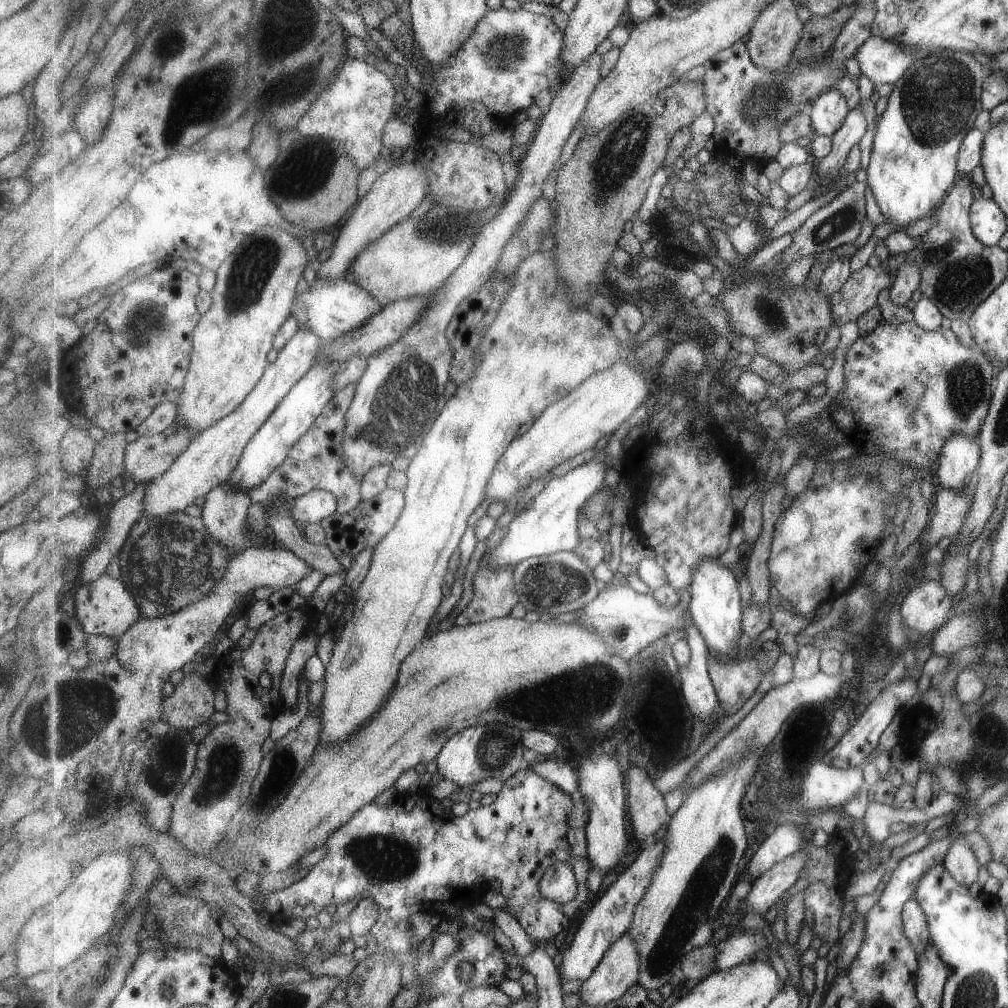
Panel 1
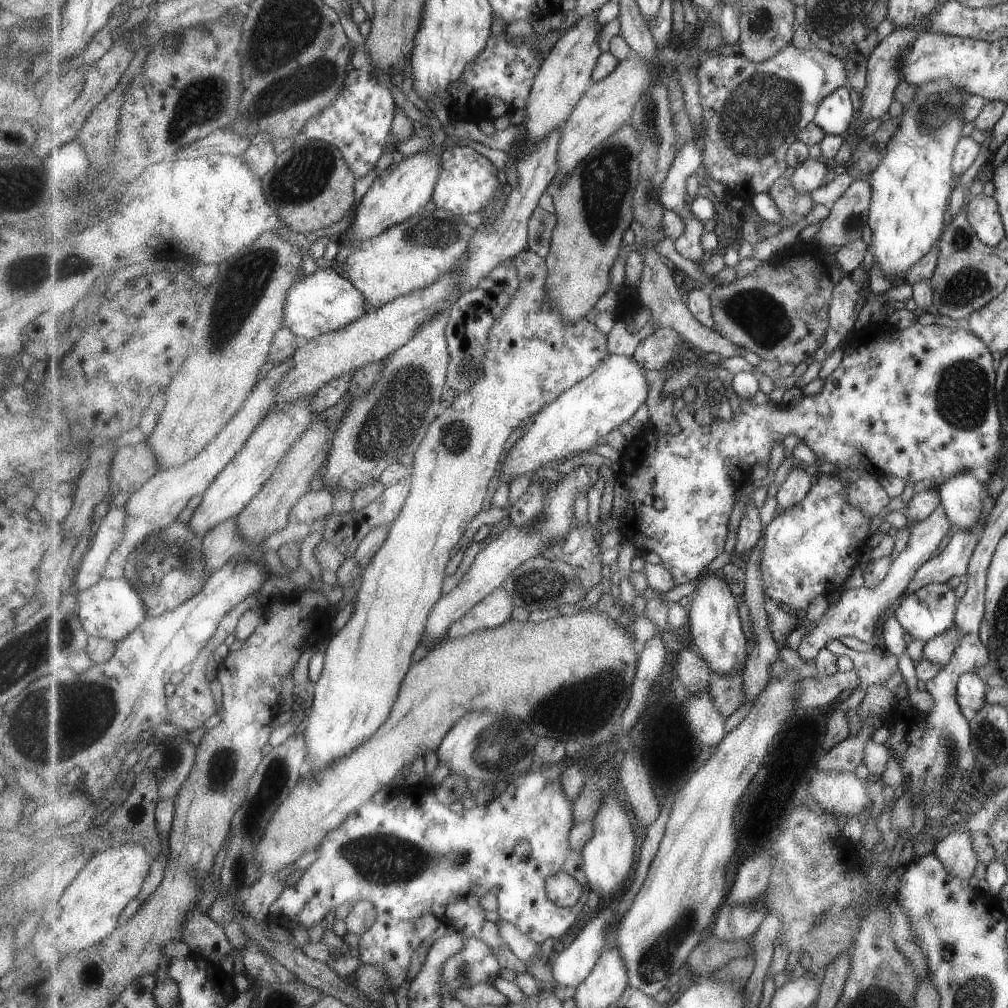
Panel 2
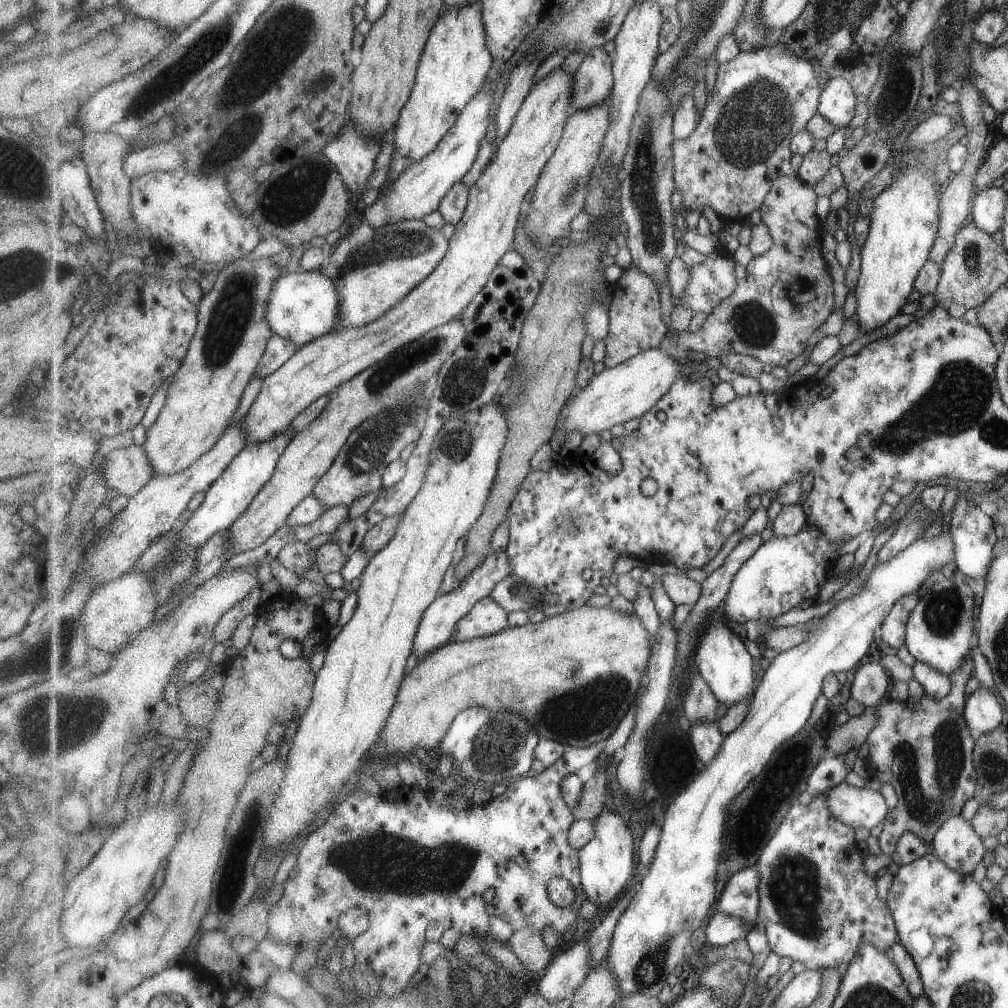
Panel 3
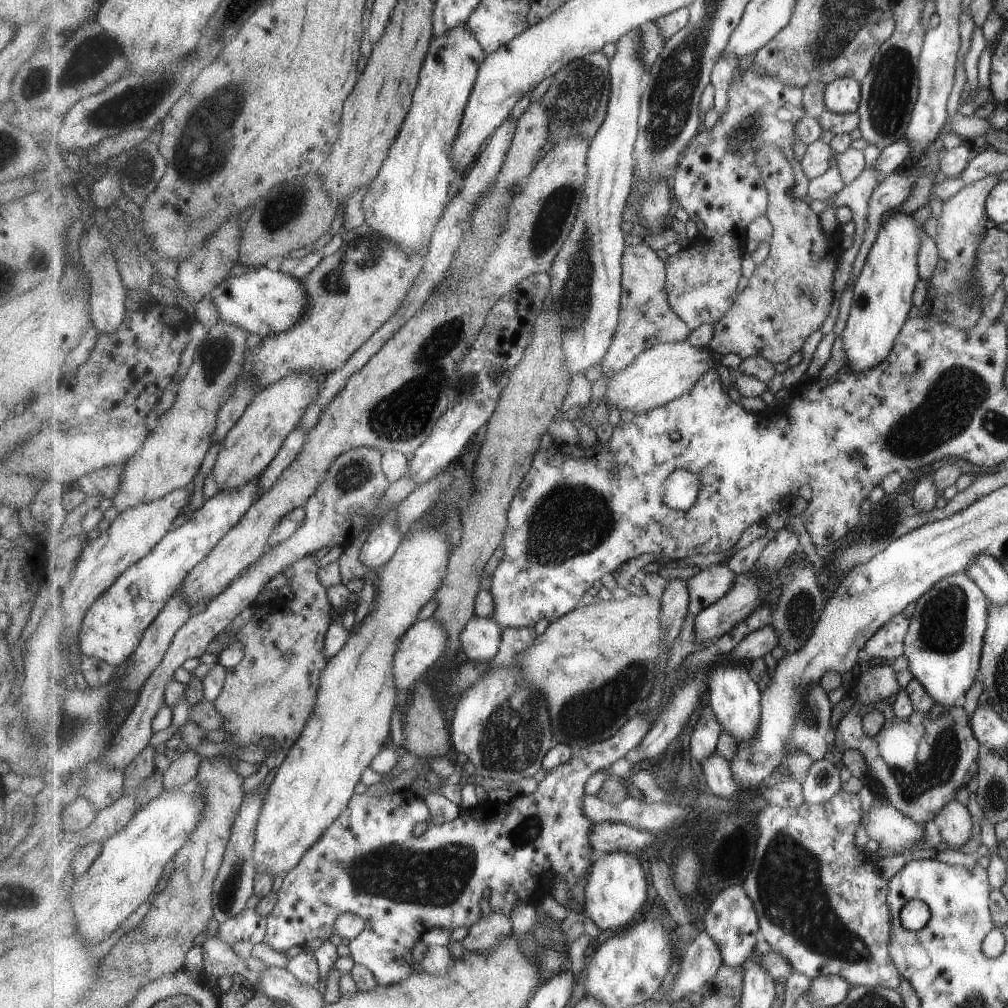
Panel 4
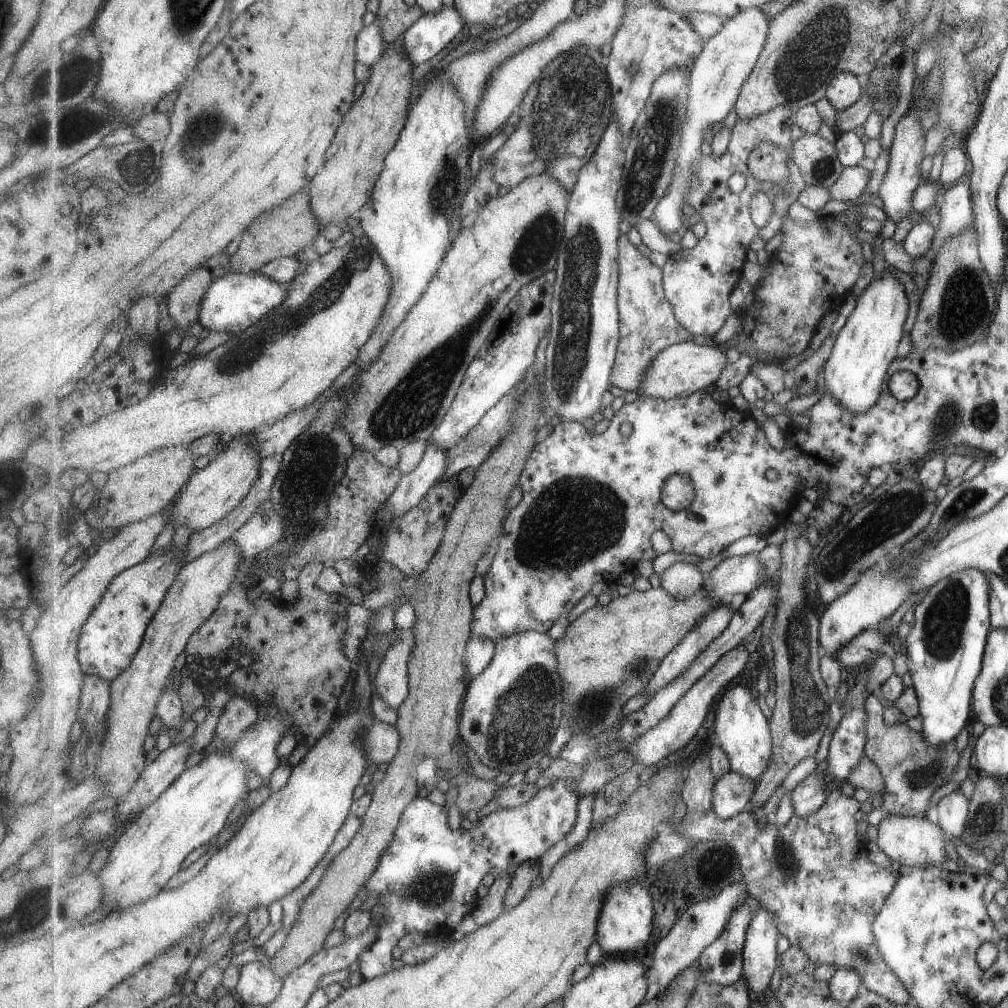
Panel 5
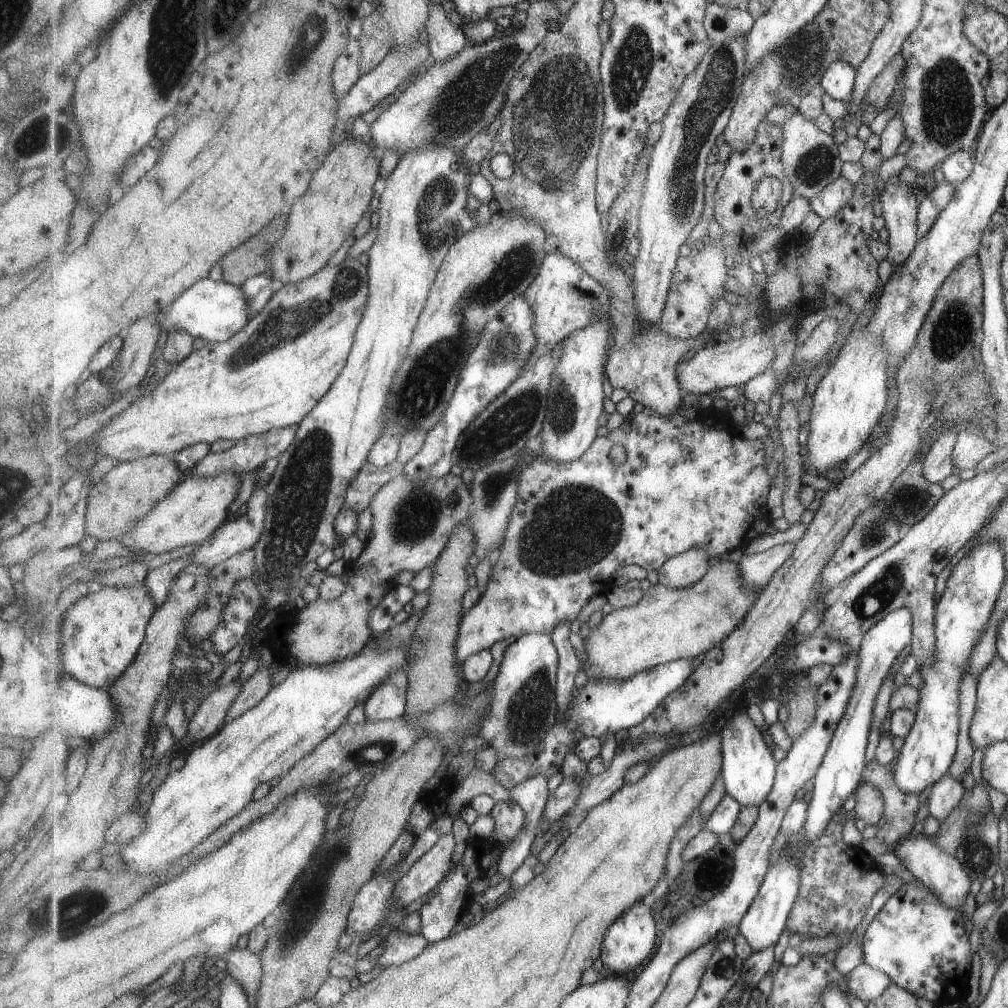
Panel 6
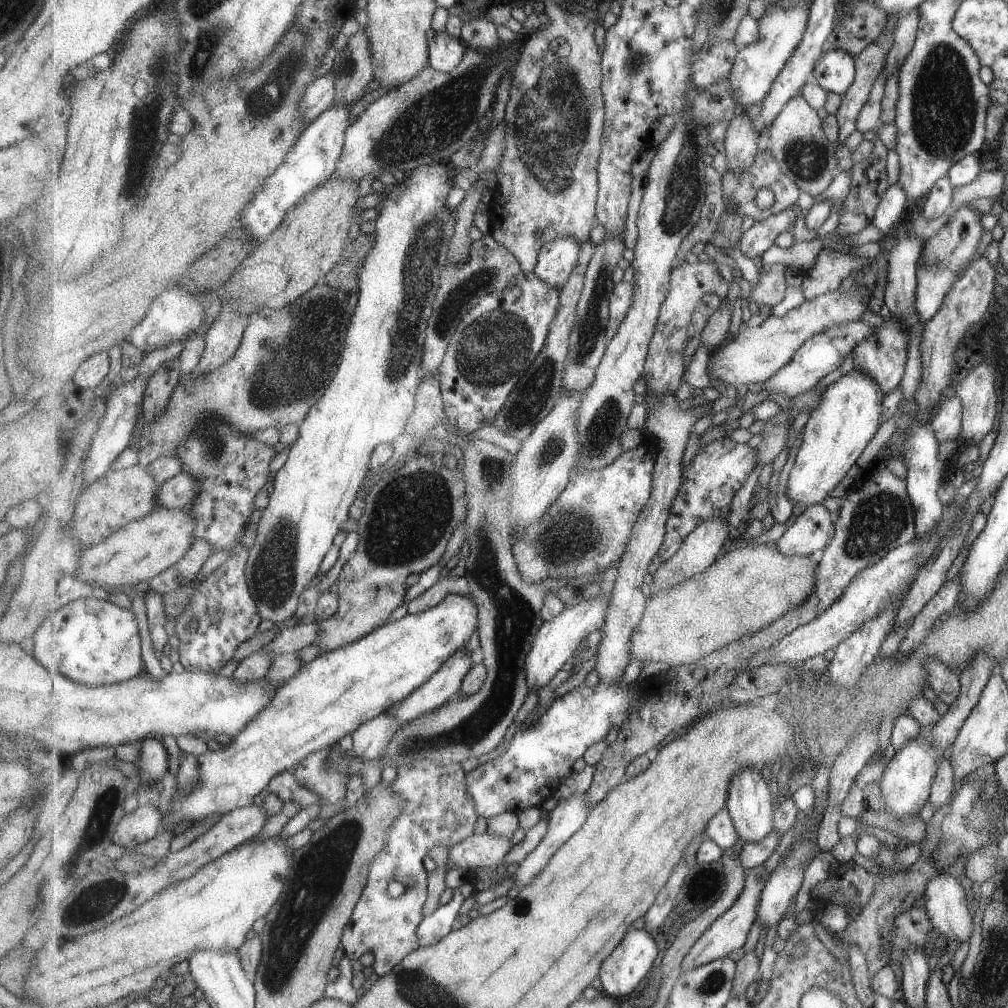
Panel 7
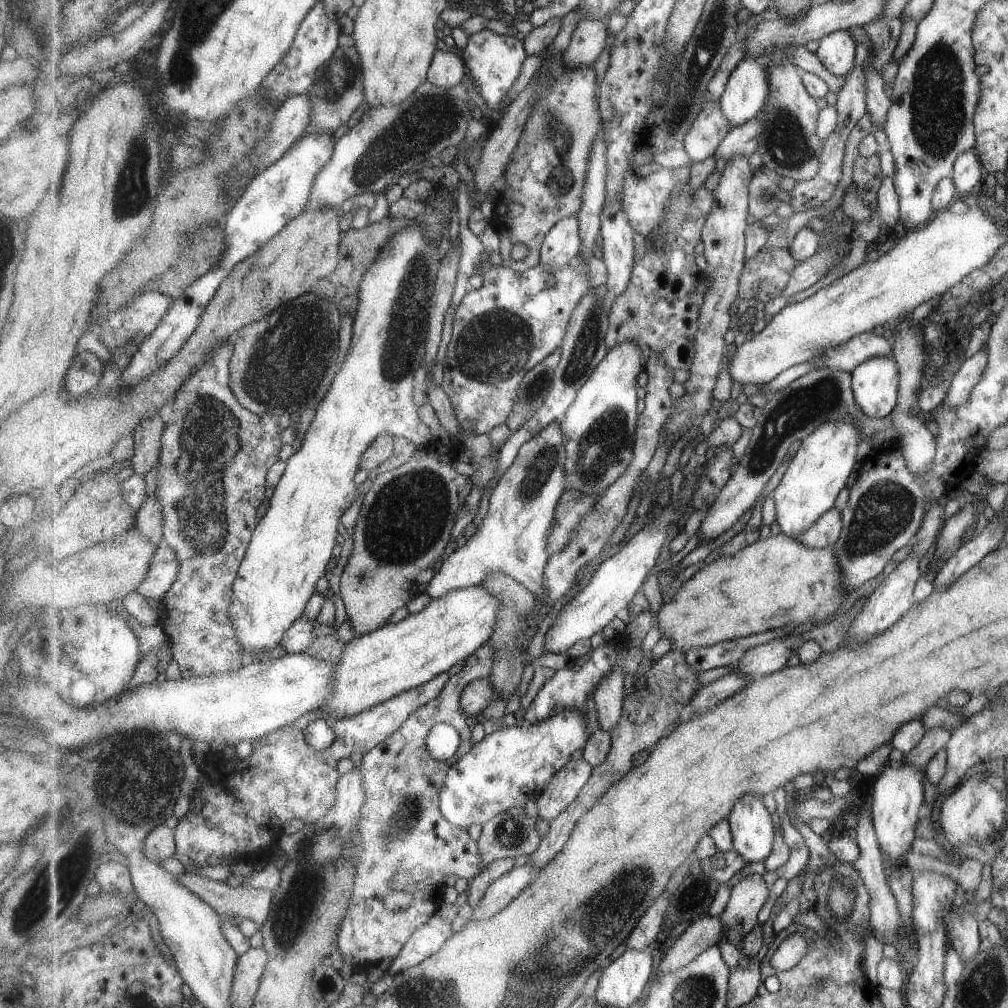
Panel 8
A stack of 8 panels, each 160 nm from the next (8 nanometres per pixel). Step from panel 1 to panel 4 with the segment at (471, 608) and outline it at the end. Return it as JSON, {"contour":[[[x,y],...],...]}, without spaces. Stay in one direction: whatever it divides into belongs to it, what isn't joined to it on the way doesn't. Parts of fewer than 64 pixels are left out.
{"contour":[[[472,616],[461,631],[461,654],[471,661],[493,660],[499,652],[504,629],[495,617]]]}

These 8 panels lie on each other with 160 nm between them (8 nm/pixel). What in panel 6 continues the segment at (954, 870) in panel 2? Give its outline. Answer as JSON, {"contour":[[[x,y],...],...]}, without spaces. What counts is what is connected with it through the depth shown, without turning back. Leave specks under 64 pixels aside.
{"contour":[[[946,773],[929,790],[927,812],[931,817],[941,822],[959,804],[959,800],[964,794],[965,790],[962,784]]]}

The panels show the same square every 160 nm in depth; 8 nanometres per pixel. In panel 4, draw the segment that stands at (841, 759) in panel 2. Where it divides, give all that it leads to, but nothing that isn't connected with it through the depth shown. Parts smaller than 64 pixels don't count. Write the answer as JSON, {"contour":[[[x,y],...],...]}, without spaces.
{"contour":[[[830,757],[814,761],[802,780],[803,800],[823,804],[841,790],[841,772]]]}

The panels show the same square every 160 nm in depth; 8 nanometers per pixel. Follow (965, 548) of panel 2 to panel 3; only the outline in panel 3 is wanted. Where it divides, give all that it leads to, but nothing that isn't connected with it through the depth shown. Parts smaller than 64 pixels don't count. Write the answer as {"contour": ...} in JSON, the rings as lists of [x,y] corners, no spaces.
{"contour":[[[913,592],[911,596],[905,596],[895,606],[892,606],[892,610],[888,613],[877,632],[877,637],[882,643],[886,643],[896,650],[904,646],[905,624],[911,610],[918,602],[917,598],[919,598],[917,592]]]}

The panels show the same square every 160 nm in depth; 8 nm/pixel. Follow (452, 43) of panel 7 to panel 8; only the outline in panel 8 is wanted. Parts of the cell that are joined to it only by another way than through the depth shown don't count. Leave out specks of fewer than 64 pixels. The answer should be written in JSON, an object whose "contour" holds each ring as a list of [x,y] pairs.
{"contour":[[[456,49],[437,50],[428,73],[428,82],[439,88],[453,88],[461,84],[468,71],[461,53]]]}

